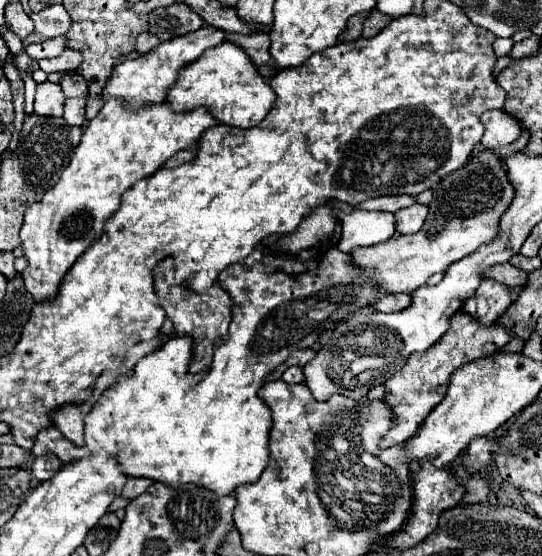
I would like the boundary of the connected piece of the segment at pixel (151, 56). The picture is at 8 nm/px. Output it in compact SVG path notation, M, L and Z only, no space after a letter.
M204 25L202 29L198 29L194 33L186 33L182 37L162 41L152 51L148 51L144 55L138 55L136 59L130 59L130 61L124 61L124 63L116 65L114 71L112 71L112 77L108 79L108 83L102 91L102 95L104 95L104 99L110 99L110 97L112 99L128 99L132 105L160 103L162 99L166 99L168 91L176 83L182 67L196 61L208 47L216 47L224 41L226 41L226 33L216 29L216 27L210 27L210 25Z

